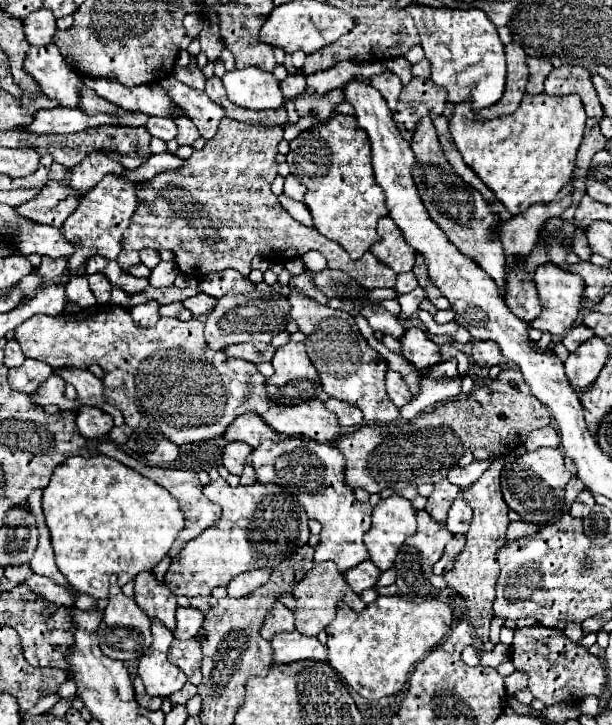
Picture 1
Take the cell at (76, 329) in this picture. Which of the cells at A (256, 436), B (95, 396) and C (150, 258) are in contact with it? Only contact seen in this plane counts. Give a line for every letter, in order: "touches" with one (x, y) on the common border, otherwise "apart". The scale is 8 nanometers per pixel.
A: touches (260, 419)
B: touches (70, 366)
C: apart

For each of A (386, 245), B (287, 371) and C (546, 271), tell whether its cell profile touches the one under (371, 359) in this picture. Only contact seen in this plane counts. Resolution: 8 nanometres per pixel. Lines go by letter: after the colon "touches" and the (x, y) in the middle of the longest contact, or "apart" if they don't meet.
A: apart
B: touches (313, 365)
C: apart

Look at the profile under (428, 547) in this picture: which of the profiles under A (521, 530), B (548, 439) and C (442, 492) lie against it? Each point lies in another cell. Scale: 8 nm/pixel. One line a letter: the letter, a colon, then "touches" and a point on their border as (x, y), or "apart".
A: apart
B: apart
C: touches (432, 516)

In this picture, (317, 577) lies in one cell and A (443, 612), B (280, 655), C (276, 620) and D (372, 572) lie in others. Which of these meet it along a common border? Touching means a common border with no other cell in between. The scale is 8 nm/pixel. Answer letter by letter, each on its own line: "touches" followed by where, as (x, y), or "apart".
A: touches (348, 607)
B: touches (304, 634)
C: touches (293, 620)
D: touches (349, 585)

